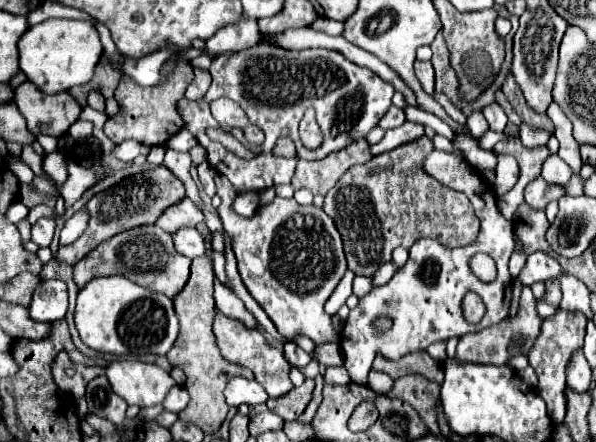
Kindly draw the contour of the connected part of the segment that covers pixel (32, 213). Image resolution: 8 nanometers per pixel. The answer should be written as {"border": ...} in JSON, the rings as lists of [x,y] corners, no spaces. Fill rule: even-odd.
{"border":[[[35,206],[35,208],[29,210],[27,220],[29,220],[29,224],[35,224],[39,218],[47,218],[47,216],[49,216],[49,218],[55,216],[55,210],[49,208],[49,206]]]}

